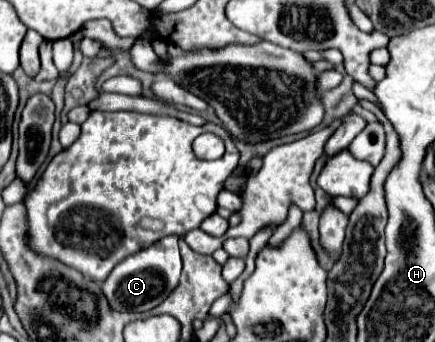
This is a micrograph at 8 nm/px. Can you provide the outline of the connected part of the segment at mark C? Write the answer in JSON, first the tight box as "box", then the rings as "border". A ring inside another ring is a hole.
{"box":[103,236,181,312],"border":[[[165,236],[153,246],[125,258],[117,268],[113,268],[111,276],[103,282],[103,294],[109,300],[113,310],[121,312],[147,312],[161,304],[169,292],[179,284],[181,274],[181,256],[179,256],[179,236]]]}

